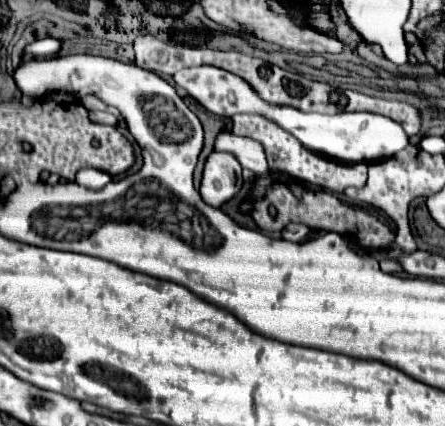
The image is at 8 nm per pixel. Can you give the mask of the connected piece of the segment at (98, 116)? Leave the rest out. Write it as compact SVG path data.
M89 111L89 119L101 125L117 125L117 117L105 111Z

